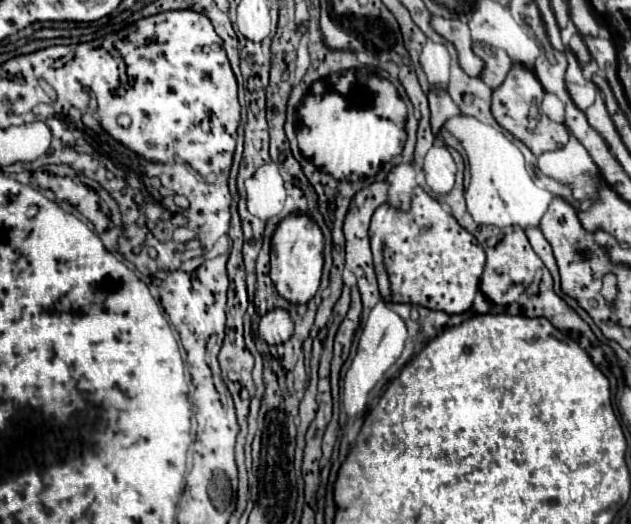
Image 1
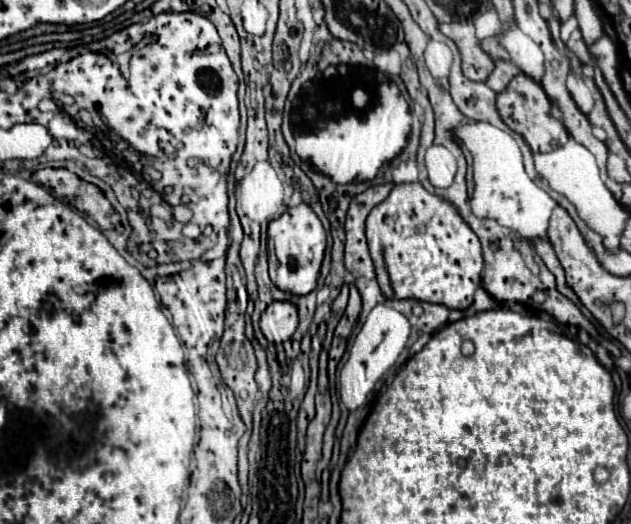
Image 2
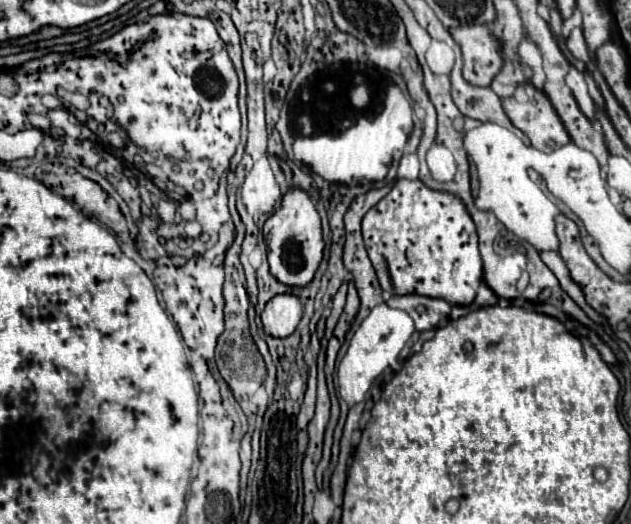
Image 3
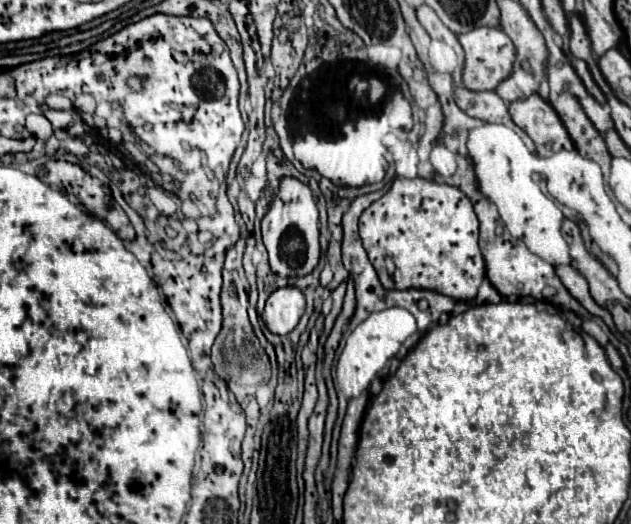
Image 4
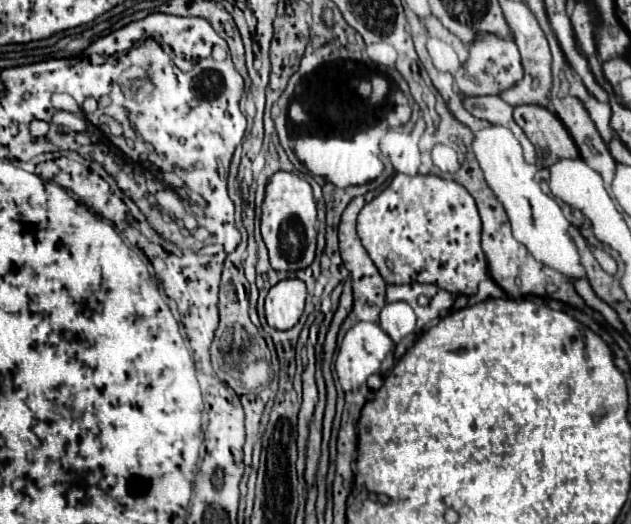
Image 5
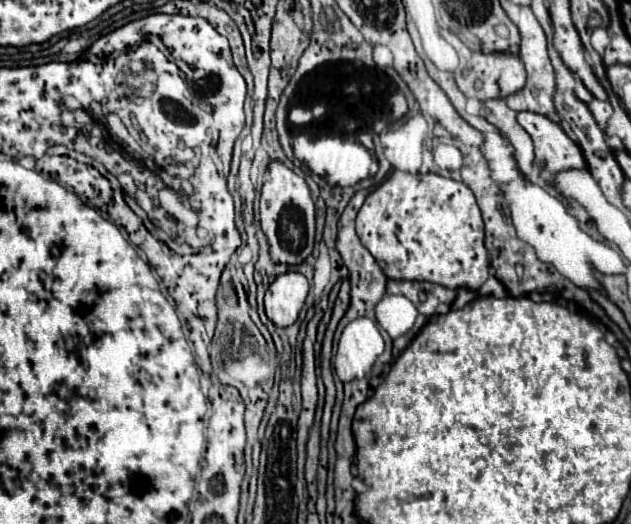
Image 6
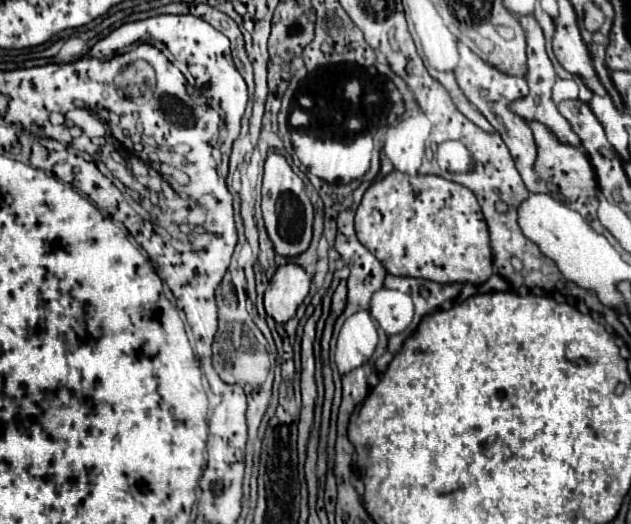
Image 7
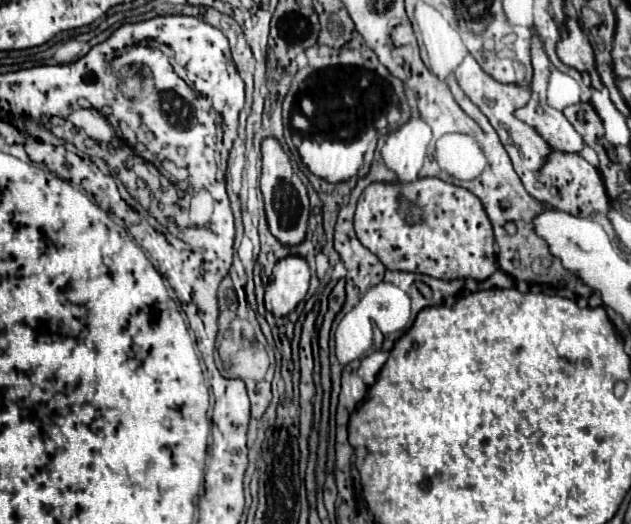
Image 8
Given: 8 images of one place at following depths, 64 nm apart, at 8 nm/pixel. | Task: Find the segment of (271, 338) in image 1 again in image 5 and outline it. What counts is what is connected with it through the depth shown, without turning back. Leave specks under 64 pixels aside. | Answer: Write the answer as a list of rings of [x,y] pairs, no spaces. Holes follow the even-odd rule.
[[[282,280],[266,296],[266,320],[274,330],[290,330],[304,312],[306,284],[302,280]]]

